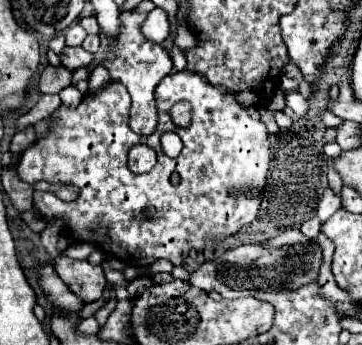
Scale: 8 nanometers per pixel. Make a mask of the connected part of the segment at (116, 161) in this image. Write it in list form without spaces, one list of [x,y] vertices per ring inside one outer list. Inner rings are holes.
[[[170,71],[156,87],[156,107],[160,113],[160,125],[154,135],[142,137],[136,135],[128,127],[128,111],[130,111],[130,95],[122,83],[112,81],[100,91],[94,91],[92,95],[84,95],[82,103],[78,107],[60,105],[58,109],[64,109],[64,113],[56,111],[50,115],[50,127],[44,137],[40,137],[36,143],[32,143],[18,161],[18,175],[22,181],[36,187],[36,183],[46,181],[50,185],[56,183],[74,183],[80,187],[80,195],[76,201],[66,203],[60,201],[50,191],[34,191],[34,209],[46,219],[60,217],[64,219],[66,233],[70,233],[74,239],[92,241],[100,249],[104,249],[108,255],[114,255],[126,265],[144,269],[152,265],[158,259],[168,259],[172,265],[184,265],[190,251],[202,253],[206,245],[220,243],[226,237],[238,233],[244,225],[256,219],[262,193],[266,185],[266,175],[270,169],[270,161],[274,159],[270,149],[270,133],[262,121],[254,121],[248,111],[222,87],[210,85],[204,77],[200,77],[194,71]],[[180,101],[190,101],[192,105],[192,123],[190,127],[182,129],[176,127],[170,119],[170,107]],[[166,131],[178,133],[178,137],[184,143],[184,149],[178,159],[170,159],[164,155],[160,137]],[[134,145],[148,145],[156,151],[158,163],[152,171],[144,175],[136,175],[128,169],[126,157],[128,151]],[[172,175],[180,177],[178,185],[172,185]]]

